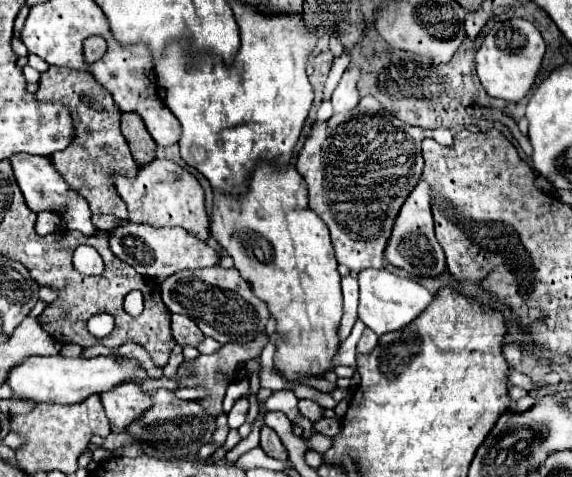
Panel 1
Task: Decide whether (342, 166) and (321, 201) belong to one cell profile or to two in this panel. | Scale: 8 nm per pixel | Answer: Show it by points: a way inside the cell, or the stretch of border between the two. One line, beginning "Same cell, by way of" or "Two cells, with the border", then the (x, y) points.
Same cell, by way of (329, 181)

